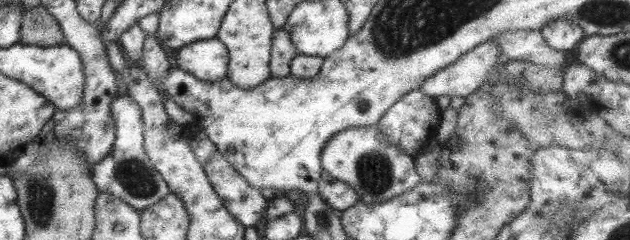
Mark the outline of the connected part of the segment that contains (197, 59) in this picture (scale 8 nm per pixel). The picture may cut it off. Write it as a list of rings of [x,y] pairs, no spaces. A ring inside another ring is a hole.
[[[217,38],[191,42],[173,53],[172,58],[176,66],[200,80],[216,82],[227,78],[229,52]]]

